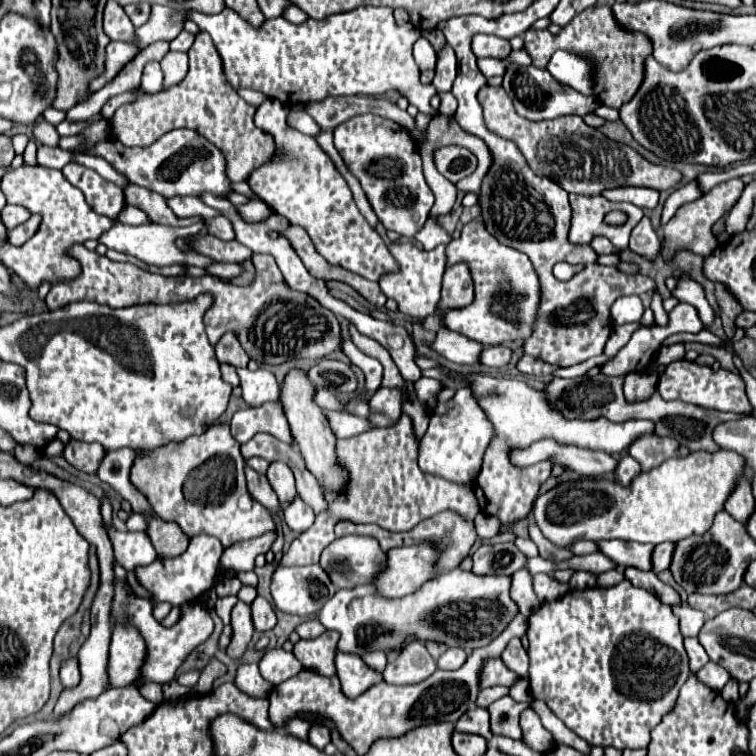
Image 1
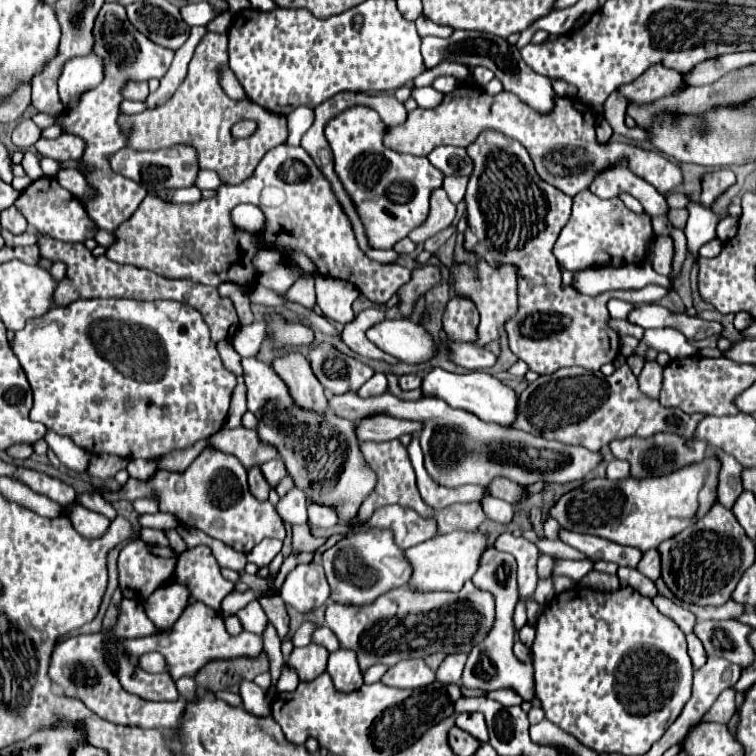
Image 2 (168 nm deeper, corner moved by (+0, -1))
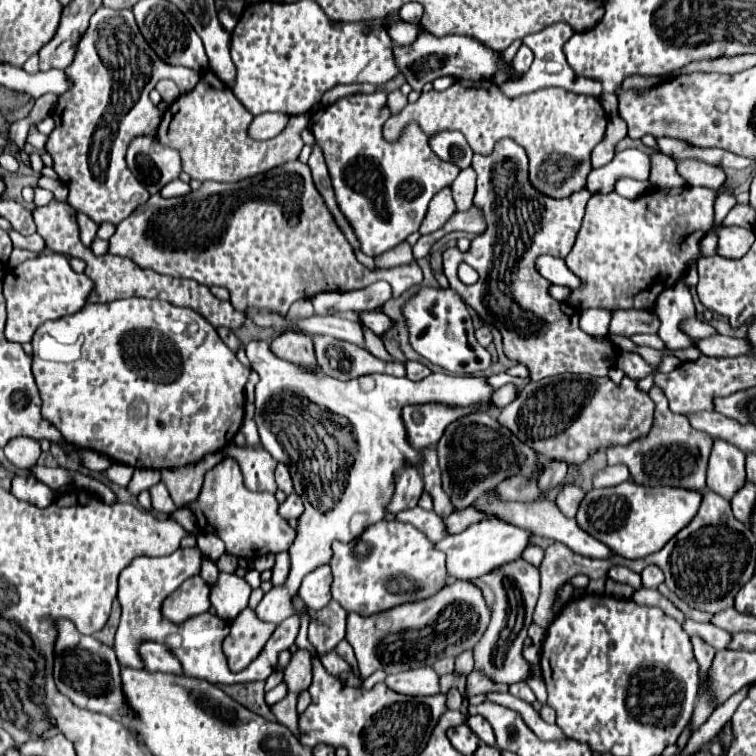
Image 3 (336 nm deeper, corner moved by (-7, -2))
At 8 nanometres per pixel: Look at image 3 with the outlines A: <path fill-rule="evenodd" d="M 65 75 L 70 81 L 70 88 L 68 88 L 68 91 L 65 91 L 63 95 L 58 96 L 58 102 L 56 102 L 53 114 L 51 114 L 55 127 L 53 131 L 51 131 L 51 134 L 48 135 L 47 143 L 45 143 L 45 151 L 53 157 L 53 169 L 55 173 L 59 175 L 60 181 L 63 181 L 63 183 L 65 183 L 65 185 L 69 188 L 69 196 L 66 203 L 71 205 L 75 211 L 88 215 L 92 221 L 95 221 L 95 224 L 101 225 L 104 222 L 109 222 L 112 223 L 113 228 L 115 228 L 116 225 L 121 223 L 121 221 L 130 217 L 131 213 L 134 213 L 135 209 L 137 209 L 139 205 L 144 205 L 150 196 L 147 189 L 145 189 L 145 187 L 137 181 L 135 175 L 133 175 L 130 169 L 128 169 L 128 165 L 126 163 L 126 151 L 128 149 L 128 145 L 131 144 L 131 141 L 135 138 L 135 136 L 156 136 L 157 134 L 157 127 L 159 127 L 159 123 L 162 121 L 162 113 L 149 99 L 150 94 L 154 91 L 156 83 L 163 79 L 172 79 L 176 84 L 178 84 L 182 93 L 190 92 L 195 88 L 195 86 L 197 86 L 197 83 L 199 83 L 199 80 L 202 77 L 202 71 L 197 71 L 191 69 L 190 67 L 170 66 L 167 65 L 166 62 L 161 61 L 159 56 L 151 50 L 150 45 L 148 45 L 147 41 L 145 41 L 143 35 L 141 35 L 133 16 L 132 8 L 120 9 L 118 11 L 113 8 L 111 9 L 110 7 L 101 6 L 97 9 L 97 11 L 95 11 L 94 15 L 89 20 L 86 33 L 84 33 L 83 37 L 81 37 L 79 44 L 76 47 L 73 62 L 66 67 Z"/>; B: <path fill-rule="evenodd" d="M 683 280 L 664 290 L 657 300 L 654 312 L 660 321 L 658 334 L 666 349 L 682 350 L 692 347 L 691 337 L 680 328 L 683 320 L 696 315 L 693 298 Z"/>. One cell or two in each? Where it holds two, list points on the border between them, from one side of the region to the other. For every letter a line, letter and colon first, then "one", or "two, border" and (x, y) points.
A: one
B: one

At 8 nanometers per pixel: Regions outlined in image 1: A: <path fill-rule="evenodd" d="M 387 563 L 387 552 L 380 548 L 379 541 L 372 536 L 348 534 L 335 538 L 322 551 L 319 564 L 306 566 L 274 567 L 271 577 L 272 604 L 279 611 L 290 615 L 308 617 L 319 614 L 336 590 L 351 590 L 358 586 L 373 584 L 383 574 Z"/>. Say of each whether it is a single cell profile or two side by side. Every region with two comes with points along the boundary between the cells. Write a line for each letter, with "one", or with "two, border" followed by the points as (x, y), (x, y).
A: two, border (319, 563), (319, 566), (337, 589)

